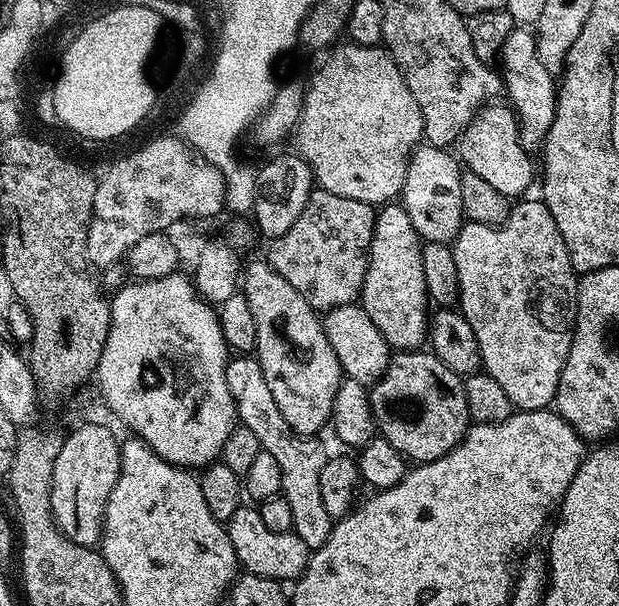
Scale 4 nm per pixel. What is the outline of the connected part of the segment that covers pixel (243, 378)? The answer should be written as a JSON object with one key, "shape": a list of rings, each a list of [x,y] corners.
{"shape":[[[253,356],[230,357],[227,372],[227,388],[237,405],[237,416],[240,425],[251,428],[263,450],[271,452],[279,463],[279,472],[283,472],[283,484],[280,497],[287,500],[291,507],[292,533],[307,544],[309,551],[318,550],[331,536],[335,519],[323,508],[323,495],[319,492],[319,472],[323,468],[327,451],[320,446],[313,436],[302,436],[283,420],[283,412],[279,412],[271,392],[267,389],[267,380],[263,380],[261,365]]]}

